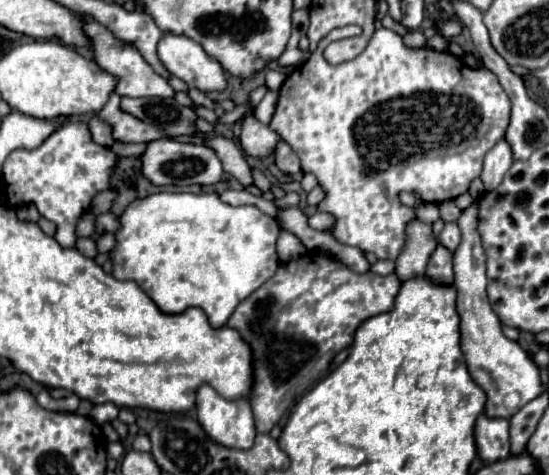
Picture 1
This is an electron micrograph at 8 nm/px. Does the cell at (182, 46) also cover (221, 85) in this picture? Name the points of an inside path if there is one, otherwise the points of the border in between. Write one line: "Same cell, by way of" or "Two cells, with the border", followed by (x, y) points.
Same cell, by way of (187, 63)

